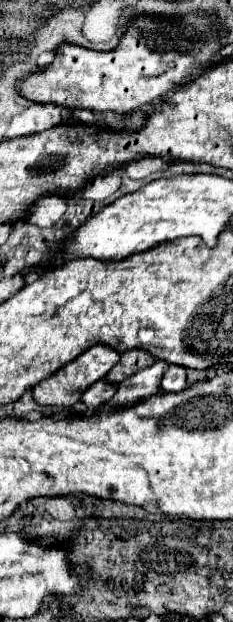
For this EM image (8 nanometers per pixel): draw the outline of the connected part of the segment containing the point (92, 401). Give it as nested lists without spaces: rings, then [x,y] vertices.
[[[104,379],[94,383],[92,387],[88,387],[88,391],[84,391],[84,395],[80,395],[80,401],[90,407],[90,409],[96,409],[100,405],[104,405],[108,399],[112,399],[112,395],[116,393],[116,385],[110,385],[106,383]]]

